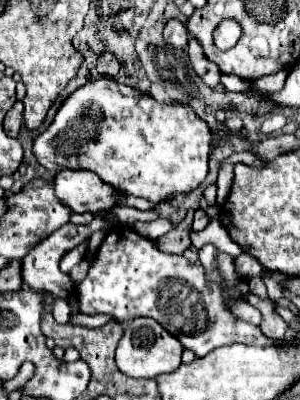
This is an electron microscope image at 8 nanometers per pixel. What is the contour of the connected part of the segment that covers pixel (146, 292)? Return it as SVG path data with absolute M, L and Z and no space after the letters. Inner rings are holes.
M118 224L108 230L96 254L94 266L76 286L80 312L92 316L108 314L118 322L128 322L138 316L154 318L196 356L206 356L214 348L226 344L282 346L282 342L264 336L258 326L232 316L230 308L226 306L226 298L242 298L242 294L250 288L236 276L232 256L218 252L218 268L226 278L226 284L208 282L200 262L188 262L184 256L164 254L152 240L140 238L132 226Z

